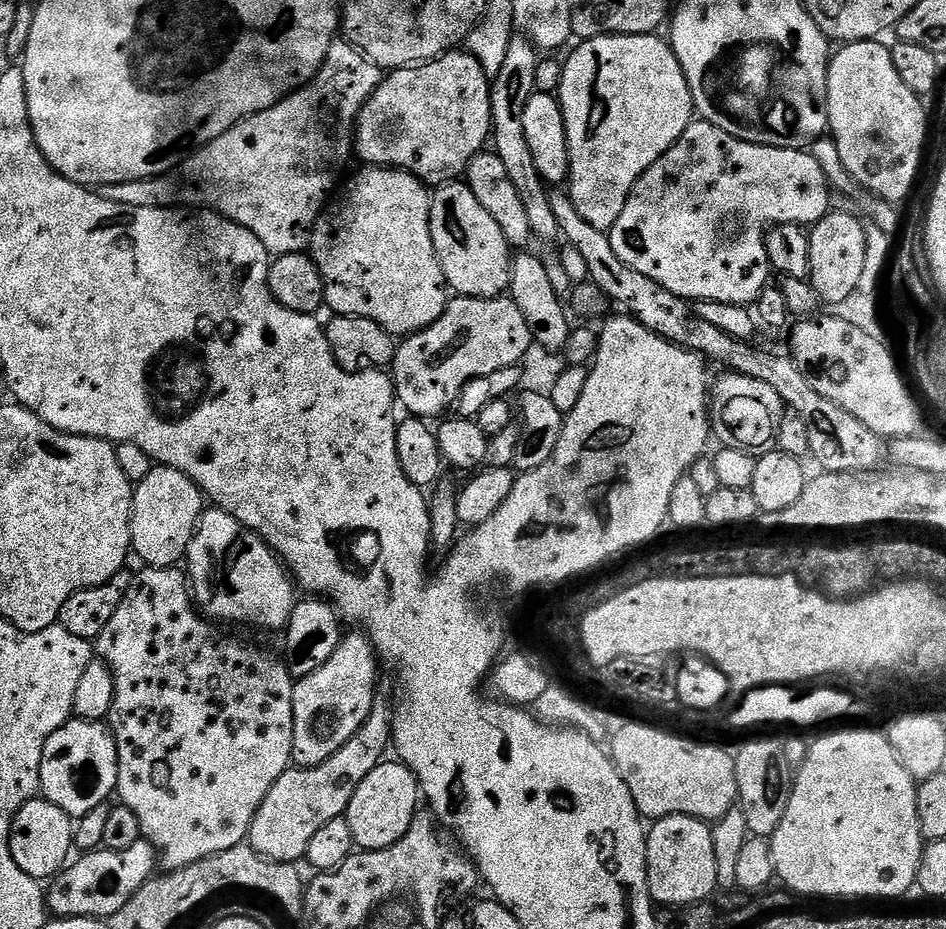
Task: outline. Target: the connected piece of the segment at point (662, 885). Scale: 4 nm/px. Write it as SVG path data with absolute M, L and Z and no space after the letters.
M667 816L655 821L647 829L648 833L648 889L657 905L684 910L689 906L703 904L712 891L717 891L718 862L714 858L714 838L712 828L693 816Z

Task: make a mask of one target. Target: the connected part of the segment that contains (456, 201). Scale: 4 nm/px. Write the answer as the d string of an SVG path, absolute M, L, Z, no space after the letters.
M453 182L437 187L431 197L430 234L449 289L461 296L473 296L479 300L503 297L512 282L514 252L498 222L494 222L482 202L474 198L467 183Z

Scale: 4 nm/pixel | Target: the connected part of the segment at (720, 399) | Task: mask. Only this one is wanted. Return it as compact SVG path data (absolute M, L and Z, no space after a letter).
M724 375L726 376L717 384L715 381L710 392L710 415L714 421L715 435L721 436L725 445L742 448L753 454L763 454L775 449L786 415L786 405L778 390L749 376Z

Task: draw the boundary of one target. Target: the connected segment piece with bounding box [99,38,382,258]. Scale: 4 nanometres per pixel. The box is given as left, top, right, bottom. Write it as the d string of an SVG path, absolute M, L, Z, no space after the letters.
M337 38L330 46L320 73L309 84L284 97L274 106L239 120L234 127L226 130L226 134L214 138L214 142L195 149L179 168L170 170L165 176L125 184L106 184L99 189L100 196L131 208L199 206L225 216L227 220L233 220L238 226L246 226L246 230L250 230L250 234L254 234L258 242L266 246L269 257L307 253L316 221L333 199L336 179L343 174L348 159L353 159L354 133L360 112L381 81L382 69L374 61L347 40Z

